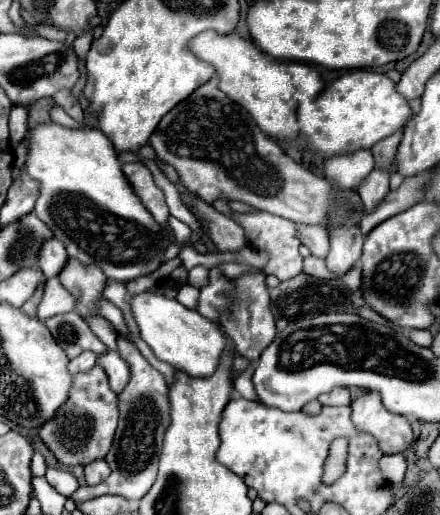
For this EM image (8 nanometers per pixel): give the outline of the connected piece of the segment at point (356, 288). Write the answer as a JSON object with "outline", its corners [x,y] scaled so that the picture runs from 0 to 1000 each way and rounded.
{"outline":[[[805,517],[800,528],[791,528],[791,532],[777,536],[777,544],[782,544],[782,551],[786,551],[800,567],[823,571],[823,517]]]}

